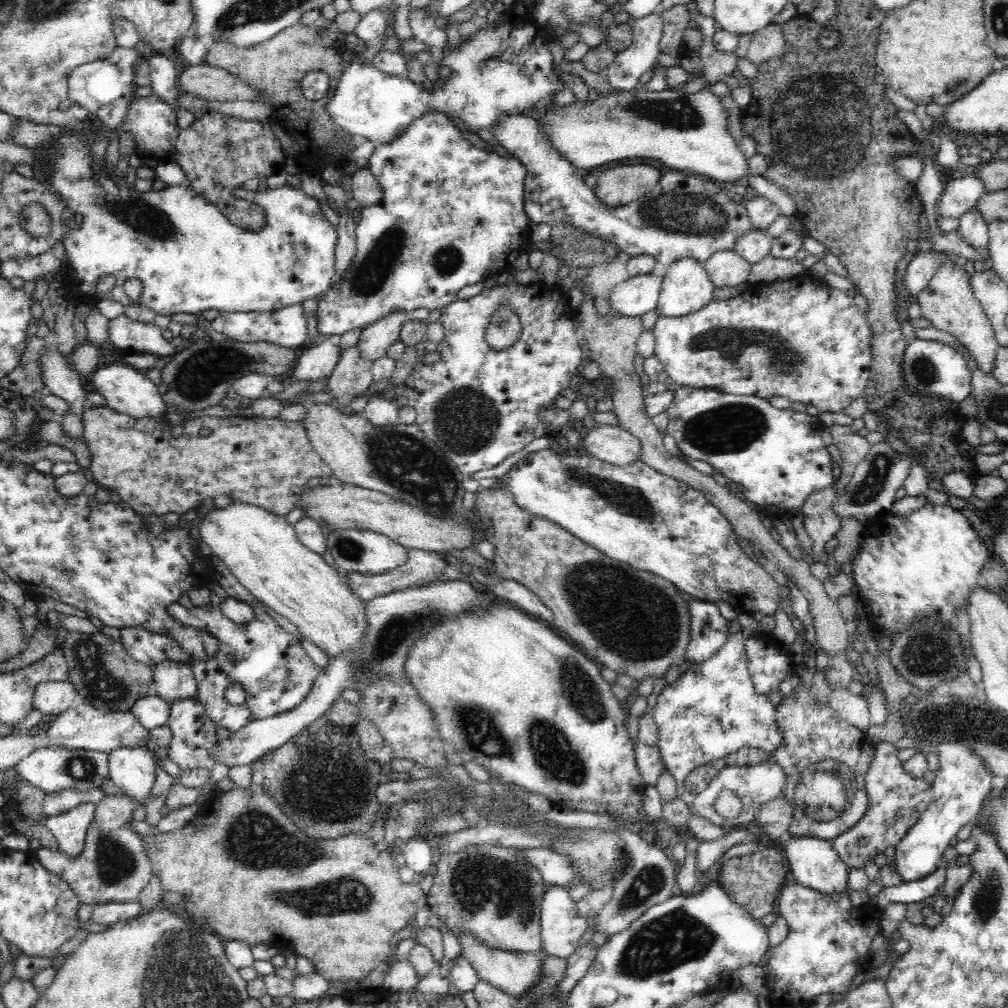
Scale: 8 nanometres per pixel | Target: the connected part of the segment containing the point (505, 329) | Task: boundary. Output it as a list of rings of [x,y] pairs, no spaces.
[[[502,307],[490,318],[485,337],[494,350],[504,350],[520,338],[520,332],[522,327],[519,319],[513,314],[513,310]]]

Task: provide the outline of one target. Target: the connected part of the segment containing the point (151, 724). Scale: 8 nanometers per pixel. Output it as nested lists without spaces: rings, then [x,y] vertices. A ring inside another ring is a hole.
[[[151,693],[139,698],[131,708],[131,713],[147,731],[167,724],[170,716],[170,703]]]

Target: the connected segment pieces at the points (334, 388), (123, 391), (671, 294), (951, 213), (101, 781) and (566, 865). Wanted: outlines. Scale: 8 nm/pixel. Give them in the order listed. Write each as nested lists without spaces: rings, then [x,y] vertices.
[[[356,347],[343,350],[327,382],[334,405],[350,408],[353,400],[368,392],[370,384],[375,381],[370,370],[372,363],[362,359]]]
[[[116,364],[98,369],[86,385],[102,394],[107,400],[107,406],[117,410],[120,414],[132,415],[135,419],[155,417],[166,413],[167,404],[158,392],[154,382],[144,377],[144,373],[126,364]]]
[[[682,257],[670,264],[663,276],[657,312],[668,318],[694,314],[714,299],[714,290],[704,266],[692,257]]]
[[[970,175],[951,181],[937,203],[937,214],[944,218],[959,218],[975,206],[986,192],[980,176]]]
[[[42,746],[17,762],[15,769],[20,778],[47,794],[56,794],[64,789],[90,790],[90,786],[106,788],[111,786],[107,752],[86,749],[70,749],[58,746]]]
[[[546,847],[525,848],[520,851],[522,851],[524,861],[536,867],[538,873],[542,875],[546,886],[569,887],[573,883],[574,869],[572,869],[570,859],[566,859],[564,855],[558,855]]]

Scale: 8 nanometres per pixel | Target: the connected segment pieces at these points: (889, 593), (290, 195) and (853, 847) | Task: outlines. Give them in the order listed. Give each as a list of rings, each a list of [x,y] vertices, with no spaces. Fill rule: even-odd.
[[[928,504],[928,506],[923,506],[922,510],[912,512],[908,518],[893,518],[889,513],[873,518],[872,522],[865,528],[863,540],[860,542],[859,550],[854,554],[854,558],[848,566],[848,571],[853,579],[855,585],[854,590],[857,590],[860,601],[864,602],[867,608],[875,613],[875,616],[871,620],[872,624],[882,622],[882,625],[886,626],[884,634],[887,639],[892,633],[904,627],[910,627],[912,623],[918,621],[918,618],[934,617],[942,619],[942,623],[950,623],[950,625],[952,621],[956,621],[957,611],[960,609],[967,611],[969,604],[967,600],[970,598],[970,594],[981,585],[980,572],[982,572],[982,567],[986,566],[988,556],[990,556],[990,554],[988,554],[984,542],[980,540],[980,536],[972,530],[970,522],[968,522],[958,510],[954,510],[954,508],[950,508],[950,506],[930,506],[930,504]]]
[[[73,122],[70,125],[53,126],[51,137],[43,144],[33,148],[37,163],[32,164],[33,170],[37,173],[36,180],[42,185],[50,188],[54,193],[59,194],[65,209],[62,214],[65,216],[65,236],[62,242],[65,246],[66,262],[61,262],[61,270],[58,270],[56,278],[60,279],[66,289],[67,300],[70,303],[93,303],[94,292],[96,292],[96,284],[102,275],[112,275],[116,279],[116,286],[107,294],[107,298],[121,302],[124,306],[130,306],[131,300],[124,293],[124,282],[131,278],[138,278],[142,282],[142,294],[140,304],[146,308],[154,310],[154,313],[163,316],[174,316],[174,314],[194,314],[198,315],[205,310],[218,310],[220,313],[232,312],[278,312],[284,307],[292,305],[302,305],[305,300],[317,299],[321,297],[326,290],[330,290],[330,286],[335,276],[335,246],[337,243],[337,229],[331,225],[322,212],[318,209],[320,202],[314,198],[314,194],[305,194],[302,190],[295,190],[286,184],[282,188],[266,189],[264,192],[246,191],[242,187],[236,188],[232,196],[235,199],[248,201],[250,204],[255,203],[262,209],[264,215],[264,226],[258,230],[239,230],[233,223],[222,214],[222,211],[214,204],[206,202],[202,195],[199,195],[188,184],[181,186],[162,186],[162,190],[138,190],[135,182],[127,182],[126,174],[122,174],[122,170],[118,170],[118,166],[114,166],[114,162],[110,162],[110,158],[106,158],[106,153],[102,154],[102,150],[98,150],[98,137],[94,137],[92,129],[88,131],[90,125],[88,122]]]
[[[872,741],[874,746],[874,758],[865,774],[864,789],[869,796],[866,812],[852,828],[844,831],[844,834],[831,840],[832,849],[845,865],[851,868],[865,870],[869,862],[880,863],[885,860],[884,852],[888,847],[894,847],[902,840],[902,837],[910,830],[910,827],[918,822],[922,813],[931,804],[931,784],[926,779],[915,779],[902,769],[902,761],[898,759],[898,748],[891,741]]]

